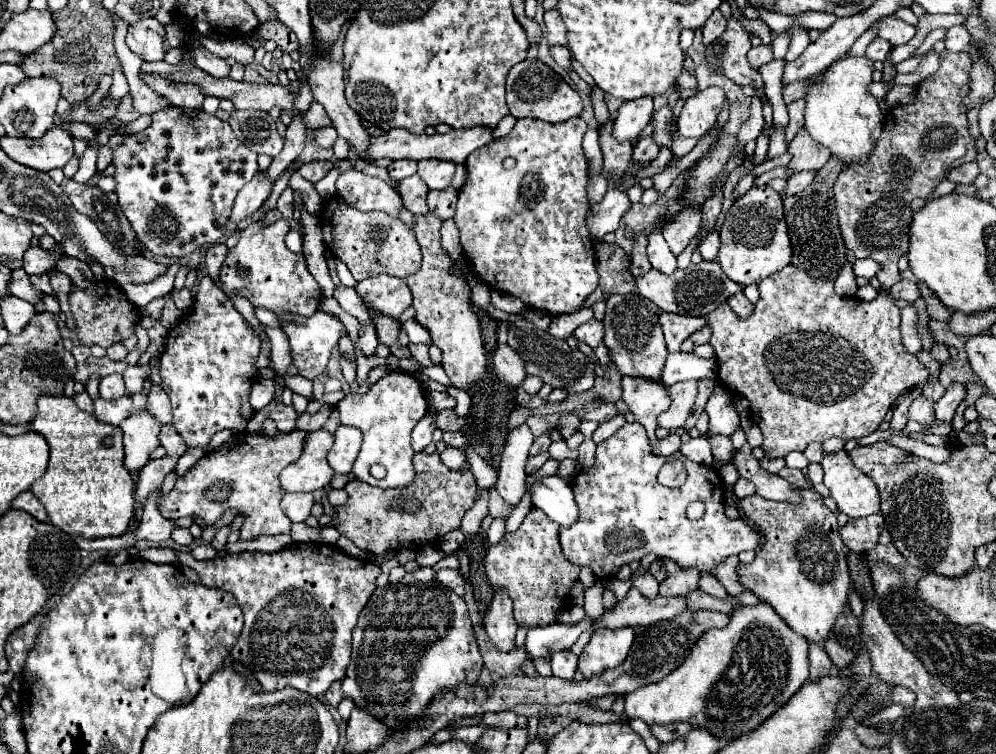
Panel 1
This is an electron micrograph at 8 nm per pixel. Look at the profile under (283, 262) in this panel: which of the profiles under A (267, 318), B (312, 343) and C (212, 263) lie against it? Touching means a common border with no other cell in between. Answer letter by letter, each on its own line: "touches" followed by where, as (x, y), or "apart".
A: touches (266, 309)
B: touches (298, 314)
C: touches (221, 268)

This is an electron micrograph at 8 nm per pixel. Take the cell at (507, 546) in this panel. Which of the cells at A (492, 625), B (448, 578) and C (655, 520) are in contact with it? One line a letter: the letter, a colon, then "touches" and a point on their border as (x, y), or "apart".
A: touches (512, 604)
B: apart
C: touches (563, 552)

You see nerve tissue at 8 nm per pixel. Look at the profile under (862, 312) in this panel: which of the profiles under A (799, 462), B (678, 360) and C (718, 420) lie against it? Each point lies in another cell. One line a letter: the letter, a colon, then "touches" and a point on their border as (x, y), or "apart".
A: touches (793, 451)
B: touches (717, 365)
C: touches (723, 386)

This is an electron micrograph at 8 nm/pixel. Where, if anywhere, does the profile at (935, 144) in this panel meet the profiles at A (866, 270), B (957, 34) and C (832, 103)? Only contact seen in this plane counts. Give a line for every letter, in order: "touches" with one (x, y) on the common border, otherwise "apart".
A: touches (875, 261)
B: touches (956, 51)
C: touches (872, 149)

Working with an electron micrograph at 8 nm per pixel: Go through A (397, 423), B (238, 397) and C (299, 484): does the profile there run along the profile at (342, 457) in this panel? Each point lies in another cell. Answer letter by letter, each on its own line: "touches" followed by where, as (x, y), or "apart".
A: touches (361, 442)
B: apart
C: touches (327, 454)

